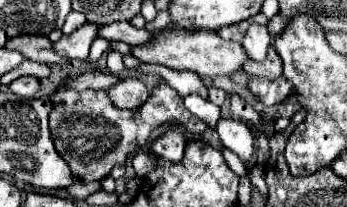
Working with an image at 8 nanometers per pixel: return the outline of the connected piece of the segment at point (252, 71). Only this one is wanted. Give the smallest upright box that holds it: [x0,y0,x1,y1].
[242,45,282,79]

